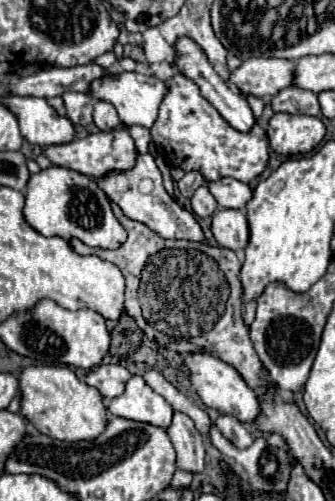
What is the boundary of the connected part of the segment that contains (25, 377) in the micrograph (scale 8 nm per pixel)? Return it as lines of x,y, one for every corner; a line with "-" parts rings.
24,366
18,374
20,416
38,432
56,440
90,440
106,426
106,410
96,388
78,380
68,366

